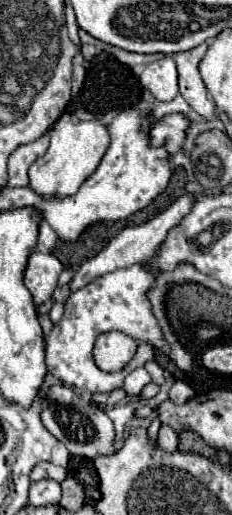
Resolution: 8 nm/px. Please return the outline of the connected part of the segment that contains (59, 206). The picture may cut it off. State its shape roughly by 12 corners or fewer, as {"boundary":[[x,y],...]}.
{"boundary":[[135,110],[109,124],[111,144],[77,194],[43,202],[61,240],[129,218],[171,178]]}

